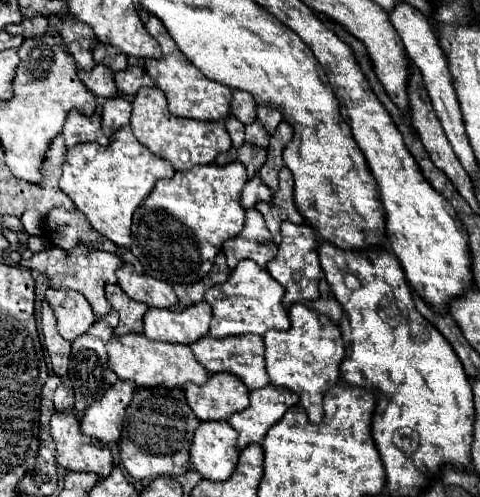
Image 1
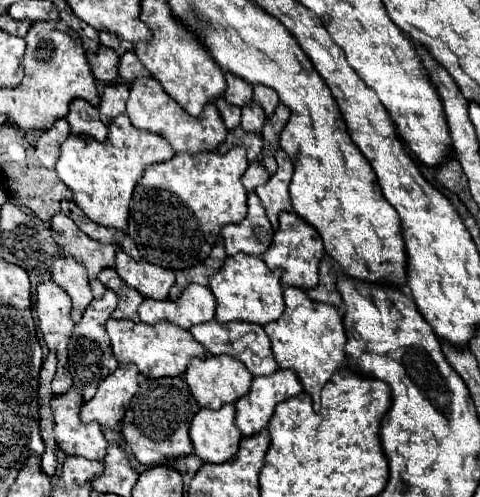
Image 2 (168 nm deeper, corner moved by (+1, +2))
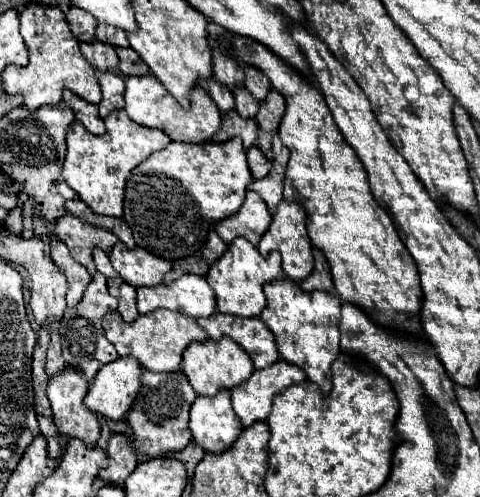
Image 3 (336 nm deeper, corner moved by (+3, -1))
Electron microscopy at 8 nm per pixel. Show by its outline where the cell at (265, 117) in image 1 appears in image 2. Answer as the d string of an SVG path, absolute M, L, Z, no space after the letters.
M254 86L254 102L264 108L266 116L272 116L276 106L280 104L278 94L272 88L266 88L266 86Z

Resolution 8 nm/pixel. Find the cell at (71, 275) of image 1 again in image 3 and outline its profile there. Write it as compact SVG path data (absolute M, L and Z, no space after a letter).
M64 215L62 219L58 219L54 235L68 245L70 255L76 261L80 261L90 273L96 273L92 261L94 247L100 247L106 253L110 253L112 245L118 241L116 235L112 235L110 231L102 231L102 227L92 227L90 223L84 223L84 219L76 215Z

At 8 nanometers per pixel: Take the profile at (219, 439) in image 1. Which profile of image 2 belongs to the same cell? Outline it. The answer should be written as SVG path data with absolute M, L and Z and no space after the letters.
M224 404L220 410L200 410L190 424L194 454L208 464L222 464L234 458L242 434L234 426L234 404Z

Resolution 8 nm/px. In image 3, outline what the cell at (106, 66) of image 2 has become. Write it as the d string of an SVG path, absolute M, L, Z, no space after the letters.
M94 39L94 43L80 43L80 51L88 59L88 63L92 63L100 71L118 67L118 55L114 47L108 47L108 43L100 43L98 39Z

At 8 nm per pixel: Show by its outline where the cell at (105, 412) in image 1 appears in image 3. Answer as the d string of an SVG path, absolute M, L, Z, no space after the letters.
M118 357L116 361L100 367L84 397L84 405L112 421L124 419L130 411L132 399L136 399L140 391L140 375L142 367L136 359Z

